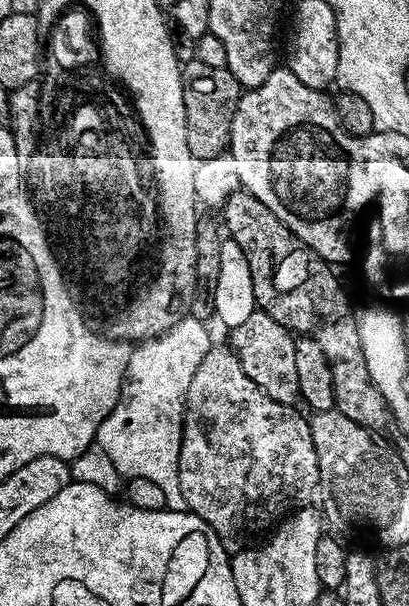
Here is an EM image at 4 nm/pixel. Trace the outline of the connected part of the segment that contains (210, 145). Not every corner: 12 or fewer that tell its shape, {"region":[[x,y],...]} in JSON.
{"region":[[182,65],[194,159],[226,153],[243,87],[225,68]]}

